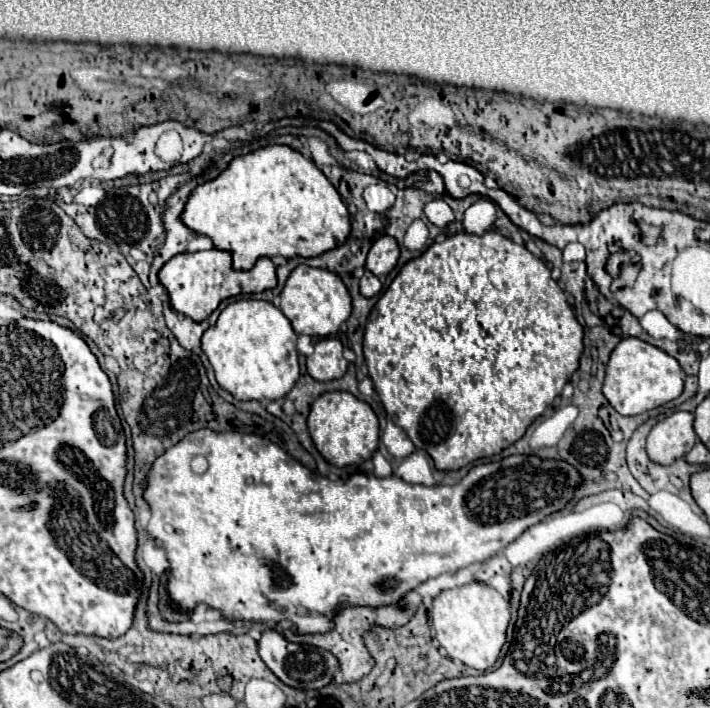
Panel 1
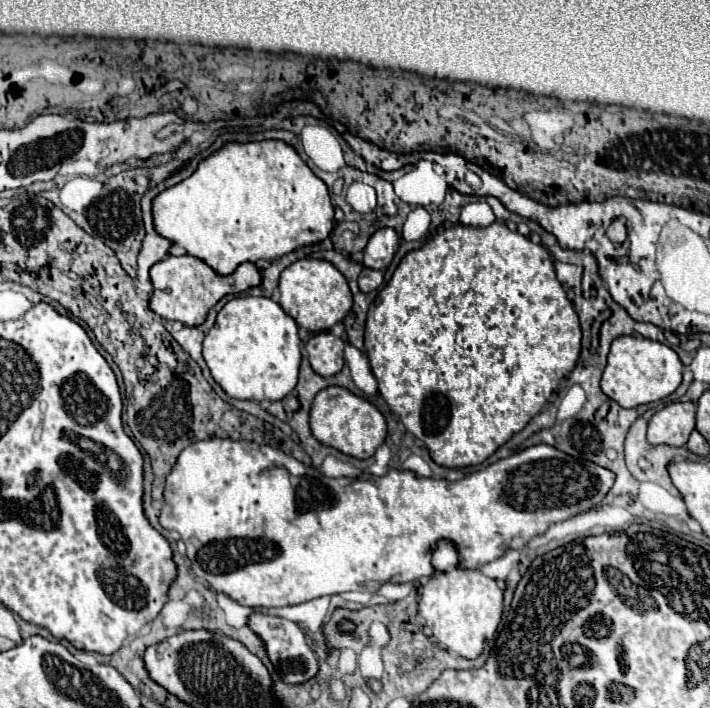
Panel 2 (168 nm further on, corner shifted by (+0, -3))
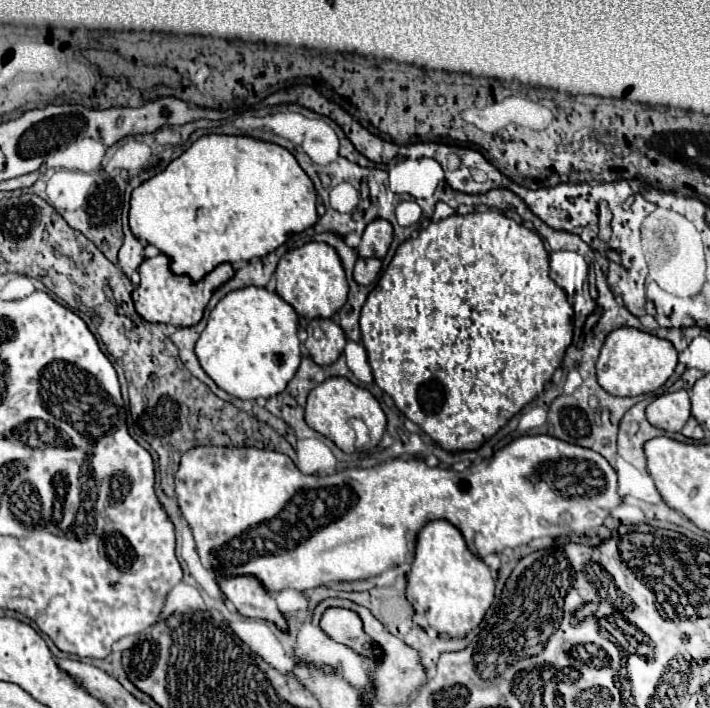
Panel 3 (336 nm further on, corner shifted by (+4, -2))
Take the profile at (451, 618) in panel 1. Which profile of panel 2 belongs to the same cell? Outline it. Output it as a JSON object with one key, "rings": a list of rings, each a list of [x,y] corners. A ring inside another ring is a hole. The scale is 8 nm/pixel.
{"rings":[[[439,541],[433,551],[435,575],[419,589],[419,615],[431,629],[437,645],[455,651],[465,659],[477,659],[485,643],[495,635],[503,615],[503,591],[499,585],[473,569],[455,569],[457,549],[449,541]]]}

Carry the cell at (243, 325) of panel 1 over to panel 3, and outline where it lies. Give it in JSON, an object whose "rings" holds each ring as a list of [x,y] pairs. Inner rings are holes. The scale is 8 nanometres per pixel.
{"rings":[[[257,286],[229,292],[211,310],[205,330],[195,344],[203,370],[227,394],[241,400],[281,394],[301,364],[297,312],[281,296]]]}

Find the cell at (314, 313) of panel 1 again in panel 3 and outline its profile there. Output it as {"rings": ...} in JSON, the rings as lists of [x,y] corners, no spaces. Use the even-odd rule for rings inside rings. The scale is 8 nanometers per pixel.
{"rings":[[[307,242],[287,252],[275,270],[277,294],[289,302],[297,314],[307,318],[331,318],[347,300],[347,280],[339,254],[325,242]]]}

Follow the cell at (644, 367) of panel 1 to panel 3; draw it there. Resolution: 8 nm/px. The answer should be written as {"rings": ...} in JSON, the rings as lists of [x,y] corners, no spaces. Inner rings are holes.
{"rings":[[[637,328],[613,330],[601,348],[597,360],[597,380],[613,396],[639,396],[649,394],[665,384],[677,366],[677,350],[665,338],[657,338]]]}

